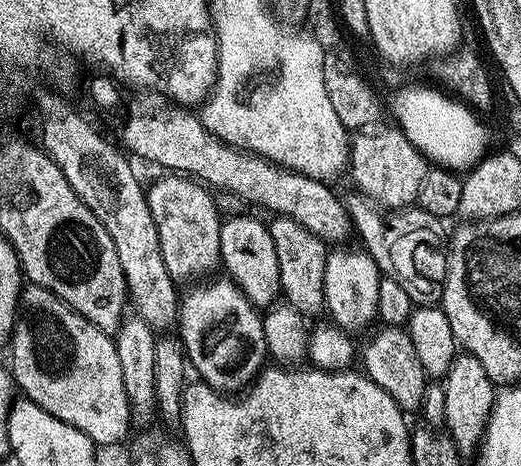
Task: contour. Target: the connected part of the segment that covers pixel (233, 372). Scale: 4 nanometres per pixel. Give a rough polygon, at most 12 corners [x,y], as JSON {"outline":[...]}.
{"outline":[[228,277],[179,303],[188,366],[244,392],[266,366],[262,312]]}

